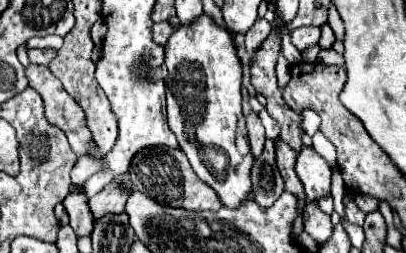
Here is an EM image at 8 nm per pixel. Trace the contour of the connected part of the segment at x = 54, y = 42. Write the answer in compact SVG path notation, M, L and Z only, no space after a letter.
M42 36L42 38L30 38L25 43L27 49L31 48L54 48L58 50L62 46L62 36Z

